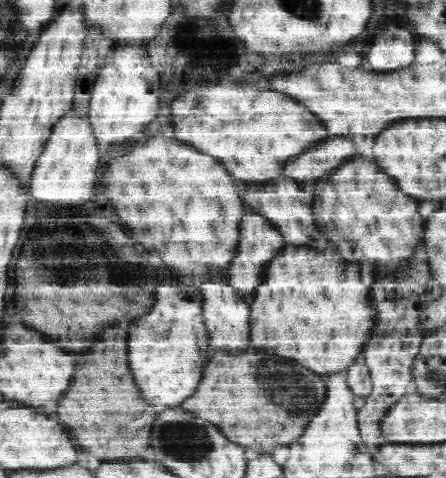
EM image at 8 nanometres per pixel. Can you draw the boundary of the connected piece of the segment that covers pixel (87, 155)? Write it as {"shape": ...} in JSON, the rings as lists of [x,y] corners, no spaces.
{"shape":[[[70,112],[58,121],[51,139],[46,143],[45,151],[34,168],[29,192],[34,200],[42,204],[82,204],[96,194],[100,158],[89,119]]]}

